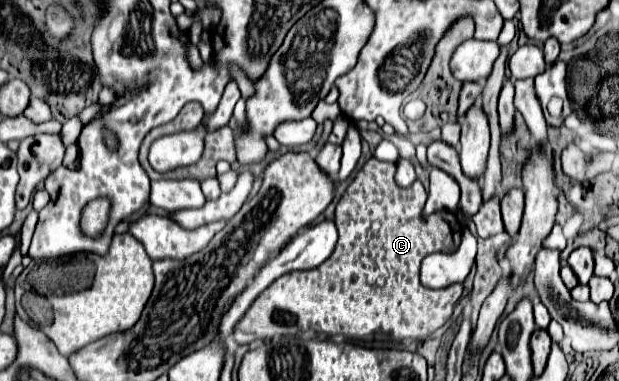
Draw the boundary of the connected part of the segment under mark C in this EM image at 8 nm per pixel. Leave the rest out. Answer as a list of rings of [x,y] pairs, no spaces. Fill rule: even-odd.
[[[370,158],[354,182],[344,192],[342,200],[334,212],[334,222],[338,230],[338,244],[334,254],[326,264],[316,270],[288,272],[276,278],[248,308],[234,328],[234,340],[238,344],[250,344],[254,340],[272,338],[276,334],[296,334],[296,330],[314,330],[324,334],[344,334],[348,338],[364,340],[370,334],[378,332],[378,340],[402,340],[412,338],[420,340],[430,336],[436,328],[452,316],[452,310],[462,294],[462,284],[448,286],[444,290],[432,290],[420,284],[420,262],[432,252],[456,252],[460,238],[458,228],[462,228],[456,216],[448,212],[436,212],[424,216],[426,190],[419,180],[410,188],[400,188],[394,182],[396,162],[380,162]]]

